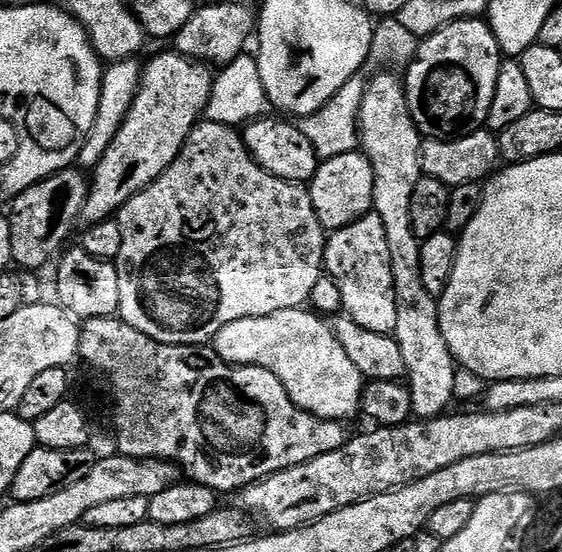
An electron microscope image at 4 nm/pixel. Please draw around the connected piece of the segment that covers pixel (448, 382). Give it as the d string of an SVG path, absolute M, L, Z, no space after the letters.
M376 75L372 80L369 78L364 88L364 101L360 106L360 147L374 169L372 206L375 215L382 217L386 241L390 245L398 305L393 336L405 358L406 382L411 389L413 416L423 421L436 419L449 410L448 405L455 400L454 377L458 367L442 337L439 302L422 282L422 240L410 225L410 197L422 174L421 146L422 136L408 108L403 82L392 75Z

